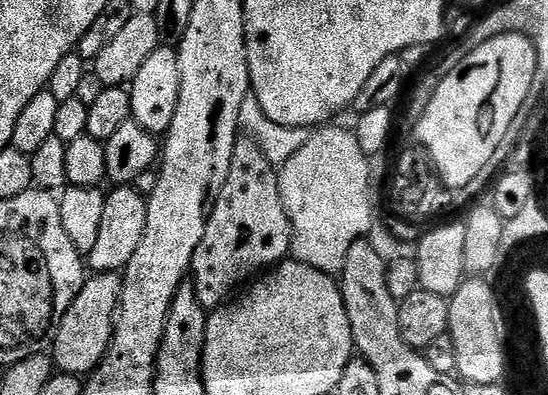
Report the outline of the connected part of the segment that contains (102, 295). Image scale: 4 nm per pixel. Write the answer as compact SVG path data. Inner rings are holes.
M116 271L93 273L86 278L71 309L67 309L51 348L51 358L58 372L85 377L96 371L109 352L124 288L125 280Z

